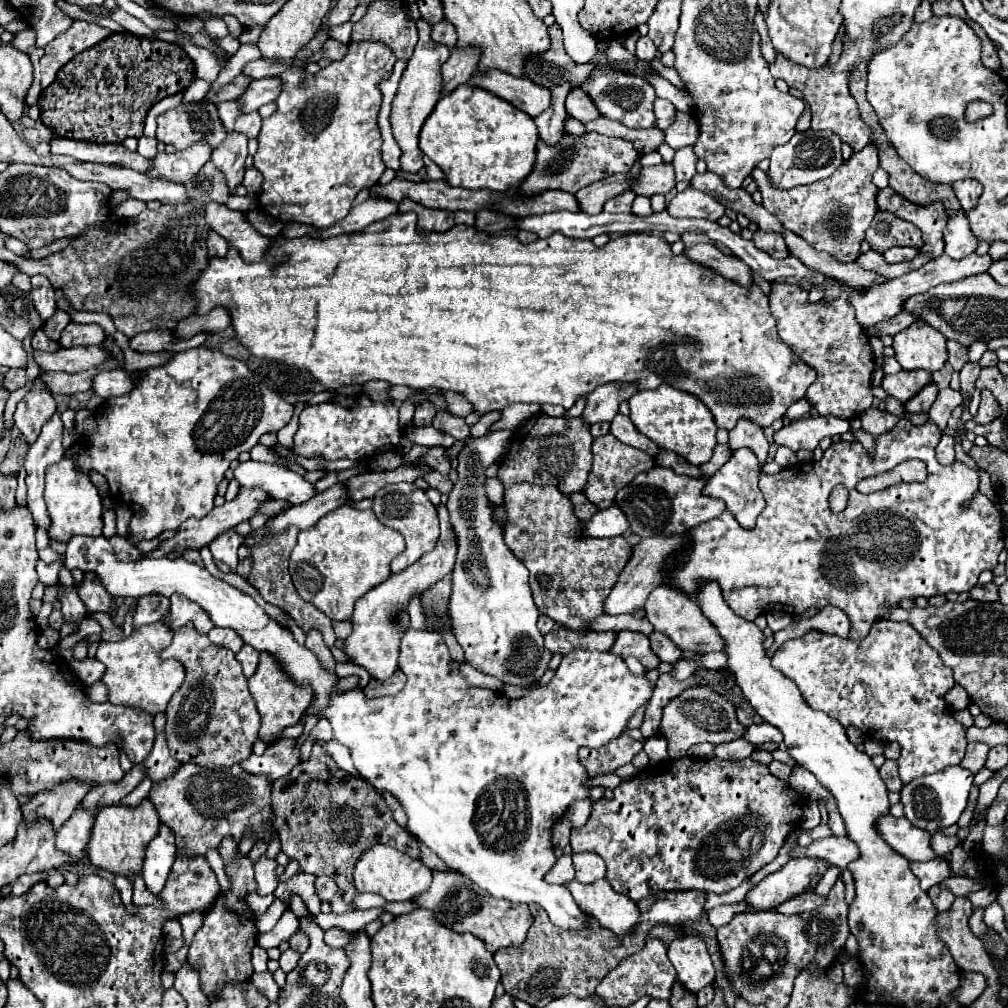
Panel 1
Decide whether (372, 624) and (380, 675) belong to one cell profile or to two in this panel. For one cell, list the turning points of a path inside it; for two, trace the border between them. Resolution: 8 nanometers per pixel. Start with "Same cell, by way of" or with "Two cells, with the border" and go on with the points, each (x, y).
Same cell, by way of (374, 650)

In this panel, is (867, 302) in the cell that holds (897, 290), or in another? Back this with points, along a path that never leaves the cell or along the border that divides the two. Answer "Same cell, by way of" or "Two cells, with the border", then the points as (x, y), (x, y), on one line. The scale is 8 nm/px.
Same cell, by way of (882, 295)

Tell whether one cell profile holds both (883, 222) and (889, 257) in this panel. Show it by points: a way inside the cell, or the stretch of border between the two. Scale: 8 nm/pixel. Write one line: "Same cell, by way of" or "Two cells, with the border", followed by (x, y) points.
Two cells, with the border (882, 253), (884, 253), (884, 251), (887, 251), (888, 249), (893, 249), (894, 247), (911, 247), (919, 250)

